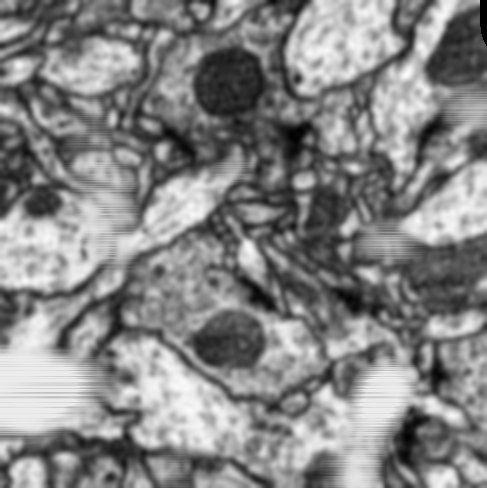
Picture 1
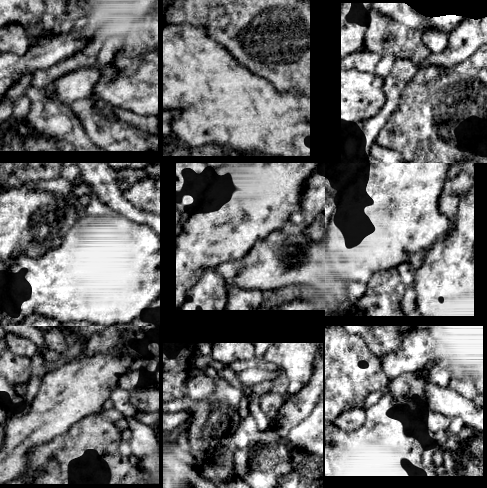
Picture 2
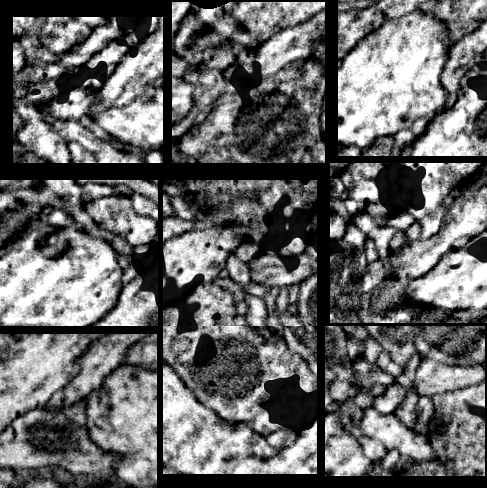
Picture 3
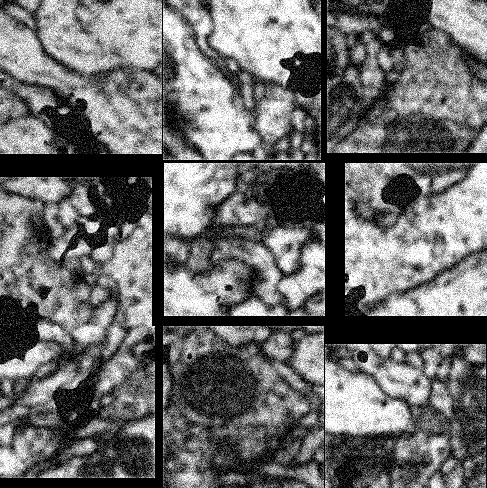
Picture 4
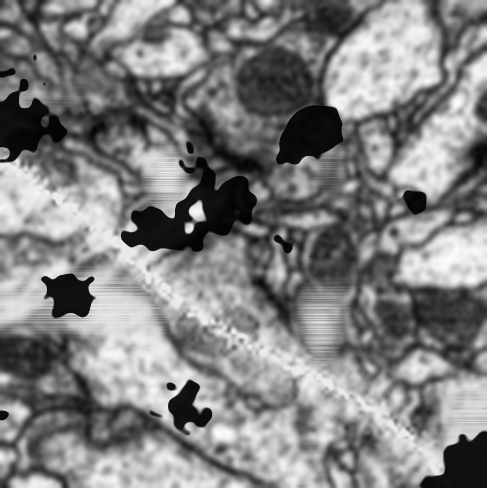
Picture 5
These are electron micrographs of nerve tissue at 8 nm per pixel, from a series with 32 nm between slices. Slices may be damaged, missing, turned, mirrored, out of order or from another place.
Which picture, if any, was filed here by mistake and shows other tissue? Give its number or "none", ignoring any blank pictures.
none

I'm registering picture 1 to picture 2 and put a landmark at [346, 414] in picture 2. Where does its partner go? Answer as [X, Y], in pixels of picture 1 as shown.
[289, 398]

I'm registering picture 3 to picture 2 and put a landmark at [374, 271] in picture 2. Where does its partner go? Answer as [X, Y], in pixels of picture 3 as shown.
[371, 135]

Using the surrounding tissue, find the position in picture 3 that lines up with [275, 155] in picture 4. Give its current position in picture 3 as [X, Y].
[372, 217]

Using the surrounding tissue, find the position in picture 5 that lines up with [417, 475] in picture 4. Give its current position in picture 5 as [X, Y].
[388, 325]

